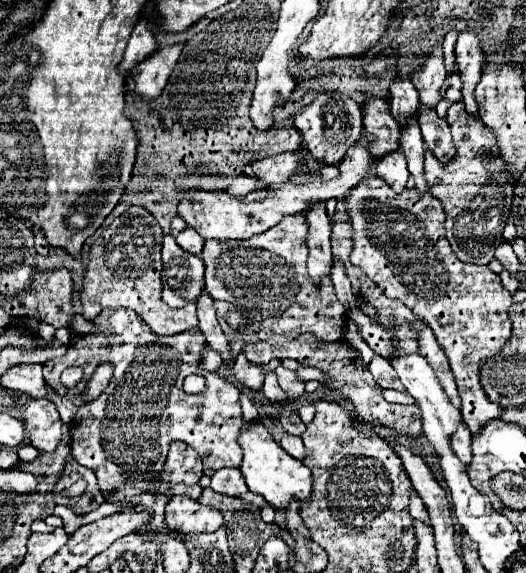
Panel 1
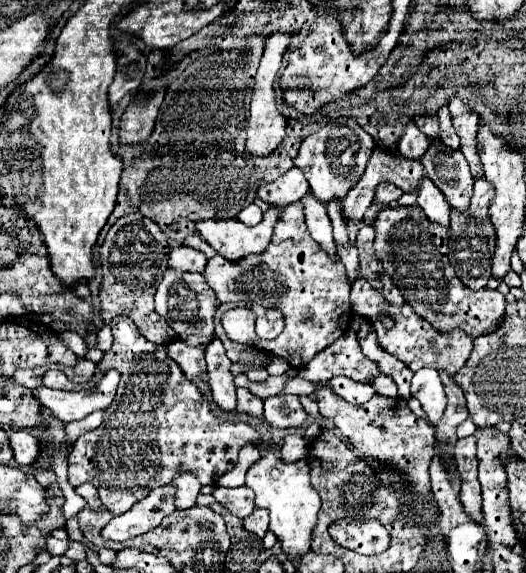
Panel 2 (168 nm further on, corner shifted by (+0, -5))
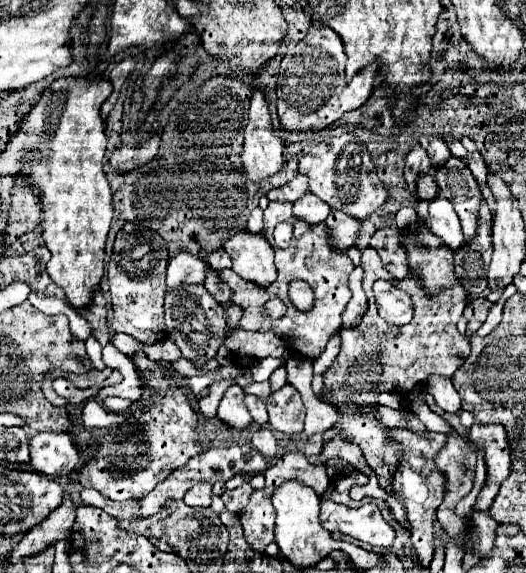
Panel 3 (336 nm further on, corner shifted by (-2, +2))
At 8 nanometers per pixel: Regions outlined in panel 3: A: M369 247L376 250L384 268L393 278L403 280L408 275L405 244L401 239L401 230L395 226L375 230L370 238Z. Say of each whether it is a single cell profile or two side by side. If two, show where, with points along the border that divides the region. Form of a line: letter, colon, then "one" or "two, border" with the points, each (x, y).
A: one

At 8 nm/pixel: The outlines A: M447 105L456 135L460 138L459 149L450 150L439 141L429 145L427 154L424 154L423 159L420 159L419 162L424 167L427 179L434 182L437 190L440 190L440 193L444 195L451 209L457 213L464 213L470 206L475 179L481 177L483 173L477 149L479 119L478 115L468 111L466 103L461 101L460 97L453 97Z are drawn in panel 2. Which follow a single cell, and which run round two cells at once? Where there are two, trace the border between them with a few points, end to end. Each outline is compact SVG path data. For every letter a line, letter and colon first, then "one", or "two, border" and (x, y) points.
A: two, border (459, 149), (468, 164), (474, 179)

